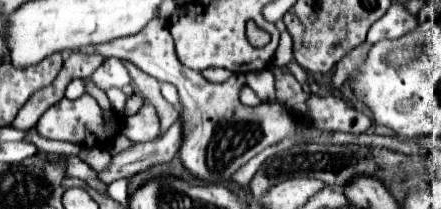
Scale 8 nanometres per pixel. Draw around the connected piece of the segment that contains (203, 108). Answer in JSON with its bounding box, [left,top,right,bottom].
[87,20,421,184]

